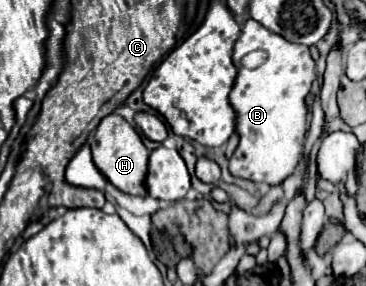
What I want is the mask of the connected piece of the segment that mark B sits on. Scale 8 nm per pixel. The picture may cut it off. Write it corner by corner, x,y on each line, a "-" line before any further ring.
255,20
245,22
235,42
233,62
240,66
229,100
237,112
241,142
229,158
229,172
253,182
281,184
301,160
307,116
305,96
311,90
315,62
307,46
293,44

